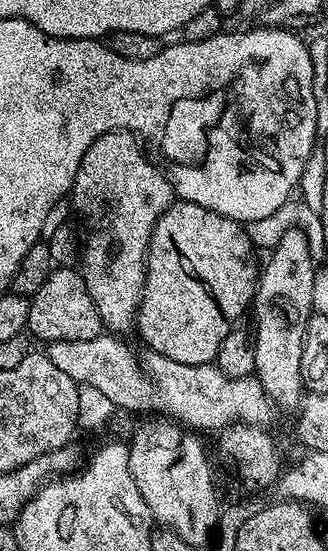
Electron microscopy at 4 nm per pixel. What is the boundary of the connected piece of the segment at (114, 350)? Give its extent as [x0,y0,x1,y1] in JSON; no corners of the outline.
[44,334,276,433]

